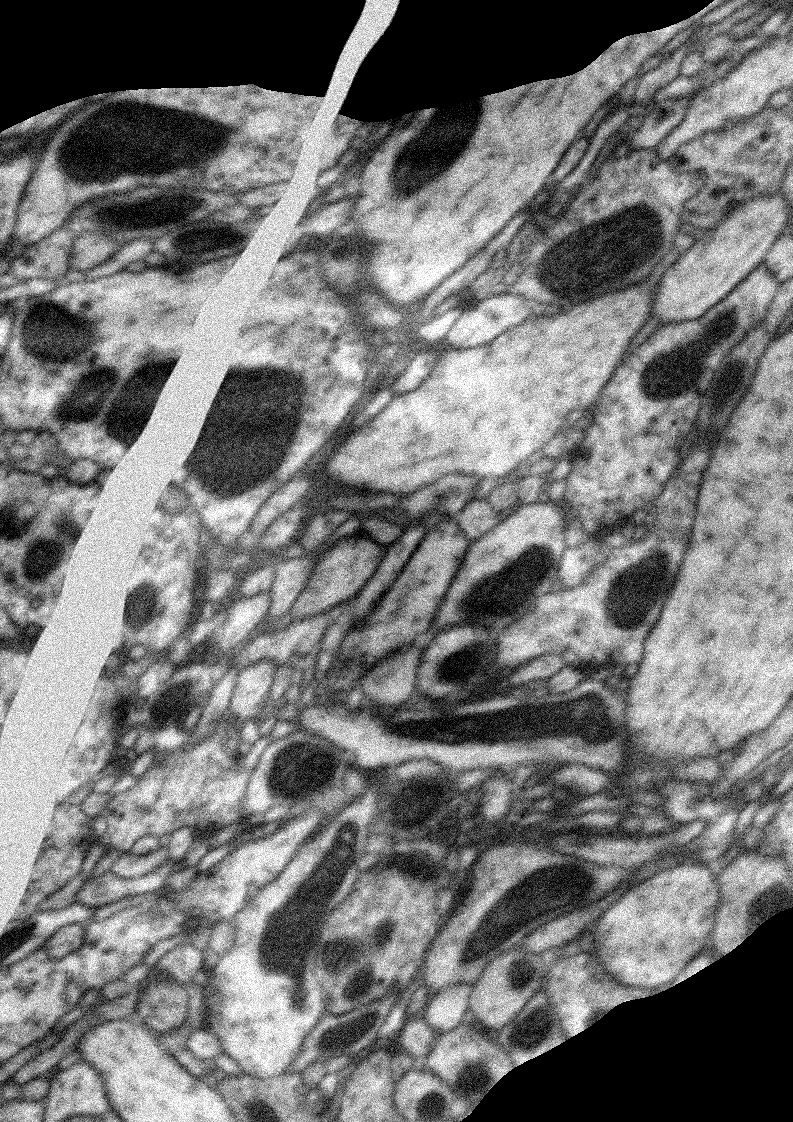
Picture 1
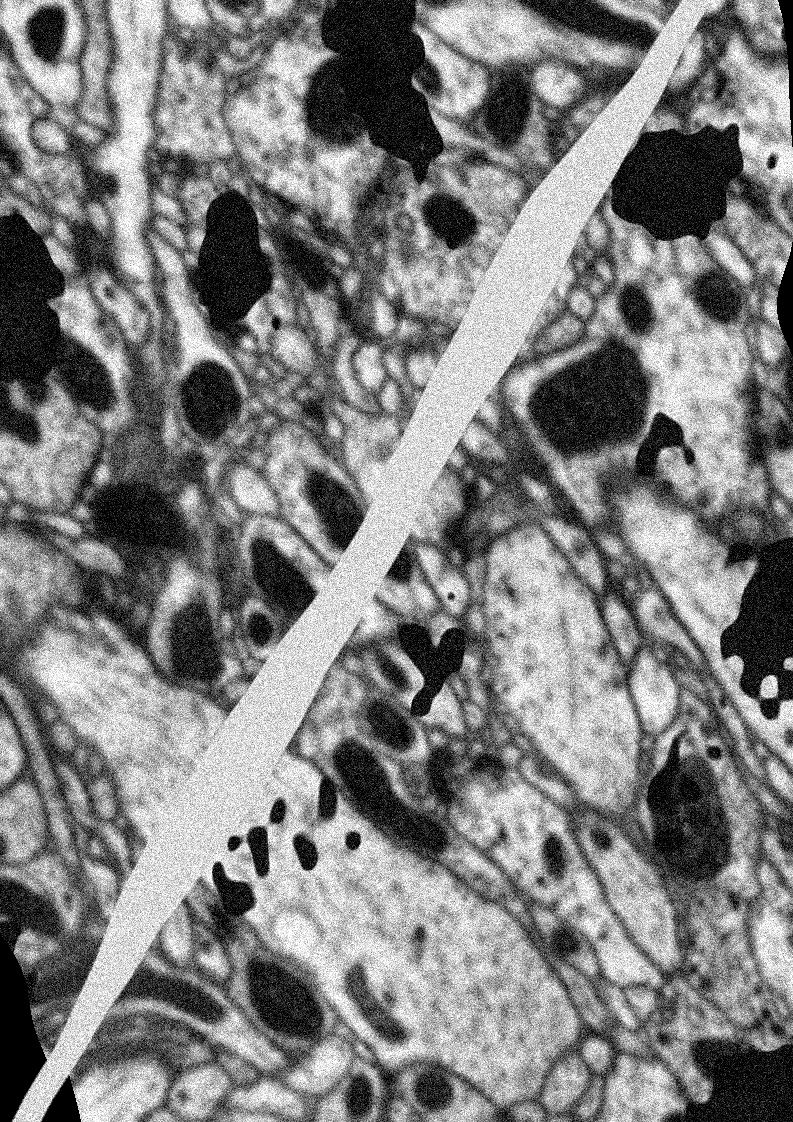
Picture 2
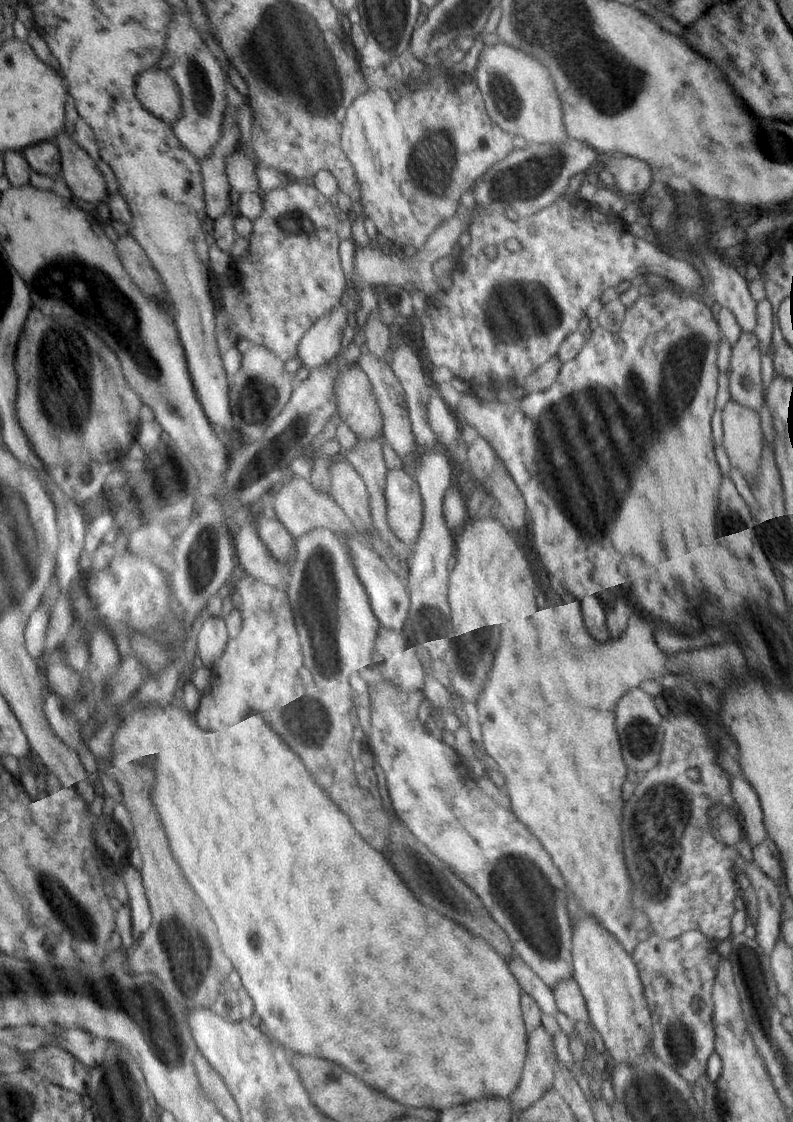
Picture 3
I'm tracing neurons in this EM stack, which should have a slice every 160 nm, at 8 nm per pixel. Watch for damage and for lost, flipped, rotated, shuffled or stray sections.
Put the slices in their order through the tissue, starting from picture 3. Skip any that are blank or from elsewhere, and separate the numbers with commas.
3, 1, 2

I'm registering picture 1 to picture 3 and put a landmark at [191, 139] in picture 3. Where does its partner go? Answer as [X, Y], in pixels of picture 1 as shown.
[95, 907]

